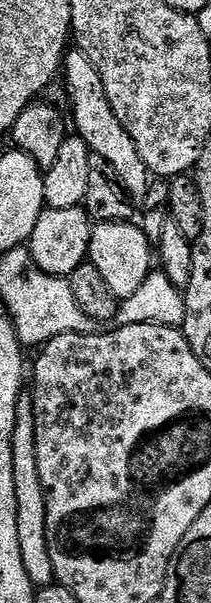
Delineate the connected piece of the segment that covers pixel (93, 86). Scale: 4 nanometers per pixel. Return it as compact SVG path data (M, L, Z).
M78 48L68 49L61 71L61 82L67 85L67 98L71 101L69 118L73 123L74 133L90 148L92 154L101 156L113 168L117 180L125 188L125 192L133 200L141 200L147 195L149 171L145 160L137 152L137 144L133 144L133 136L125 132L121 120L113 113L113 104L109 104L109 96L105 96L105 84L101 84L101 72L93 68L89 56Z

